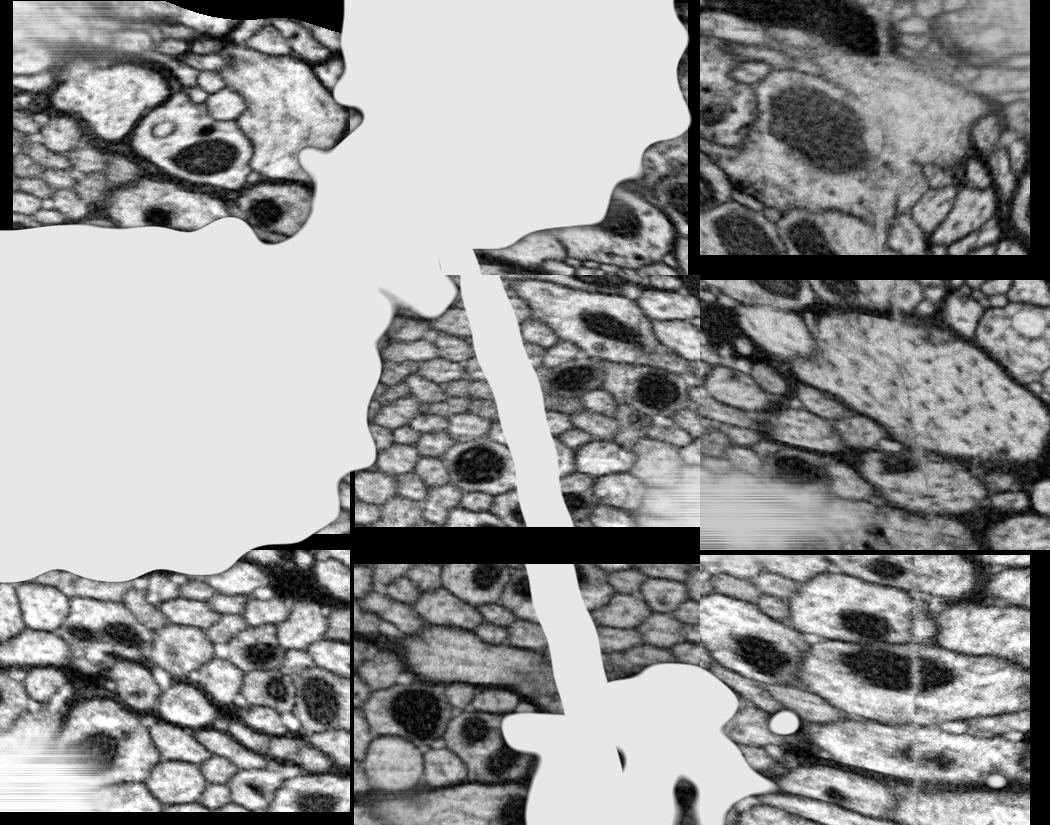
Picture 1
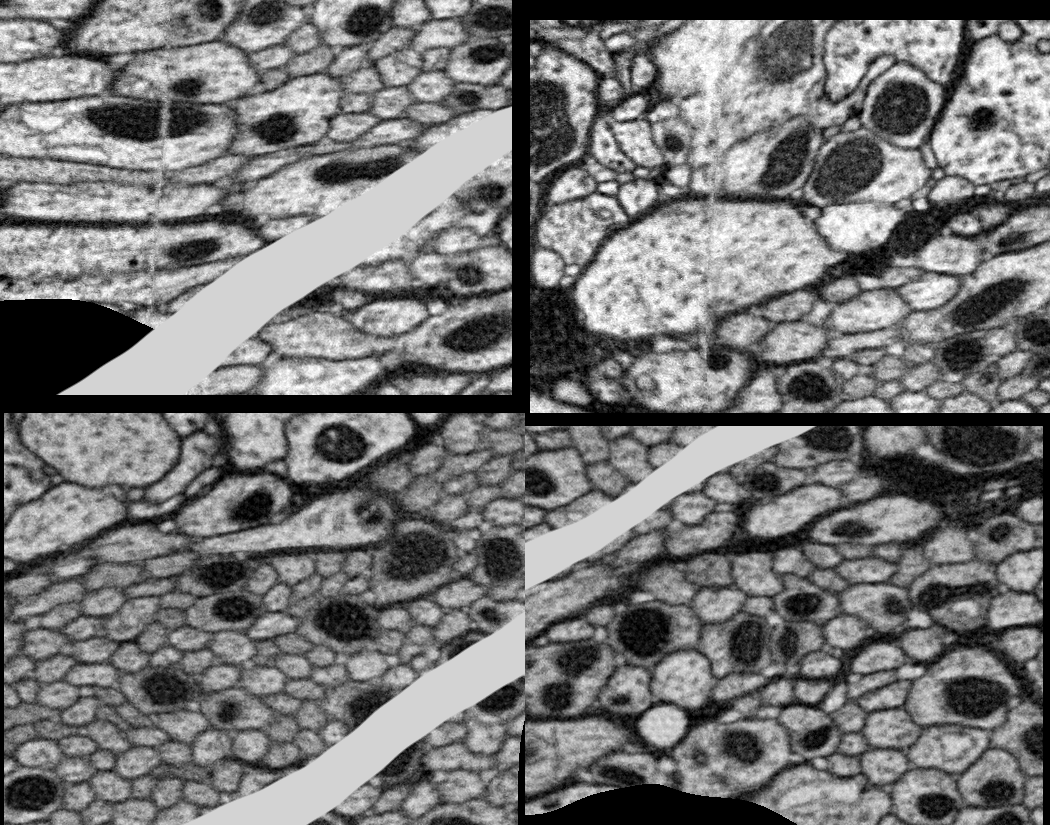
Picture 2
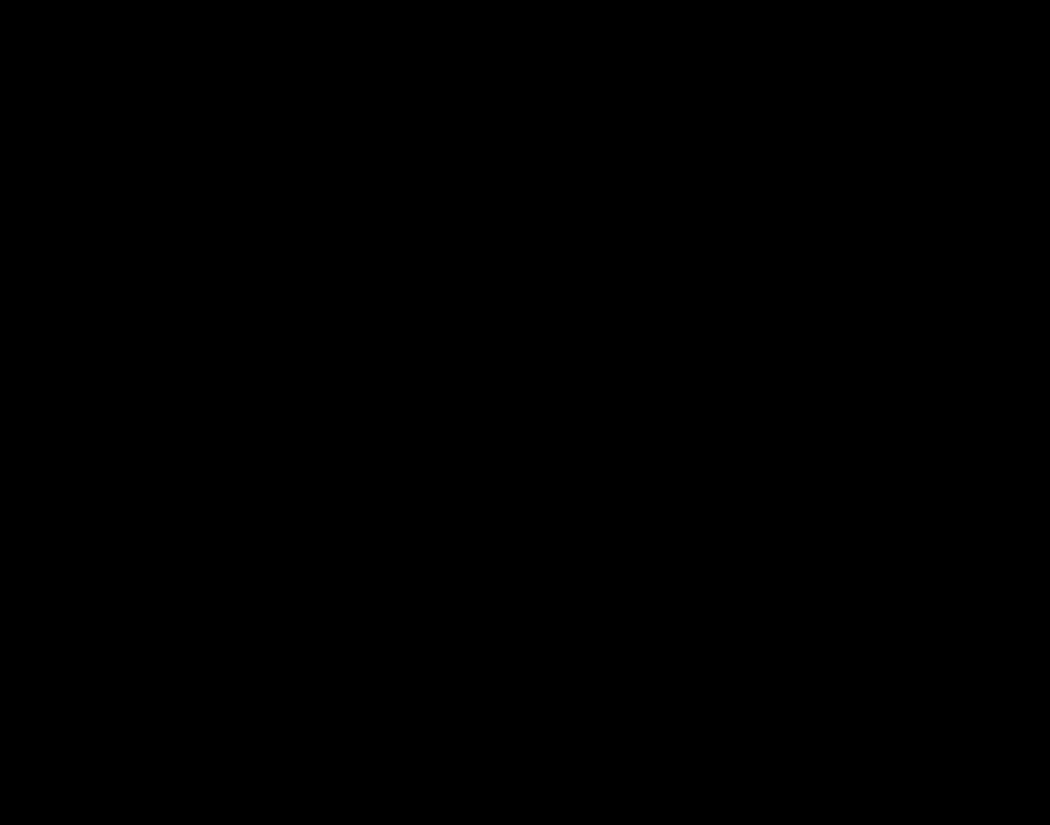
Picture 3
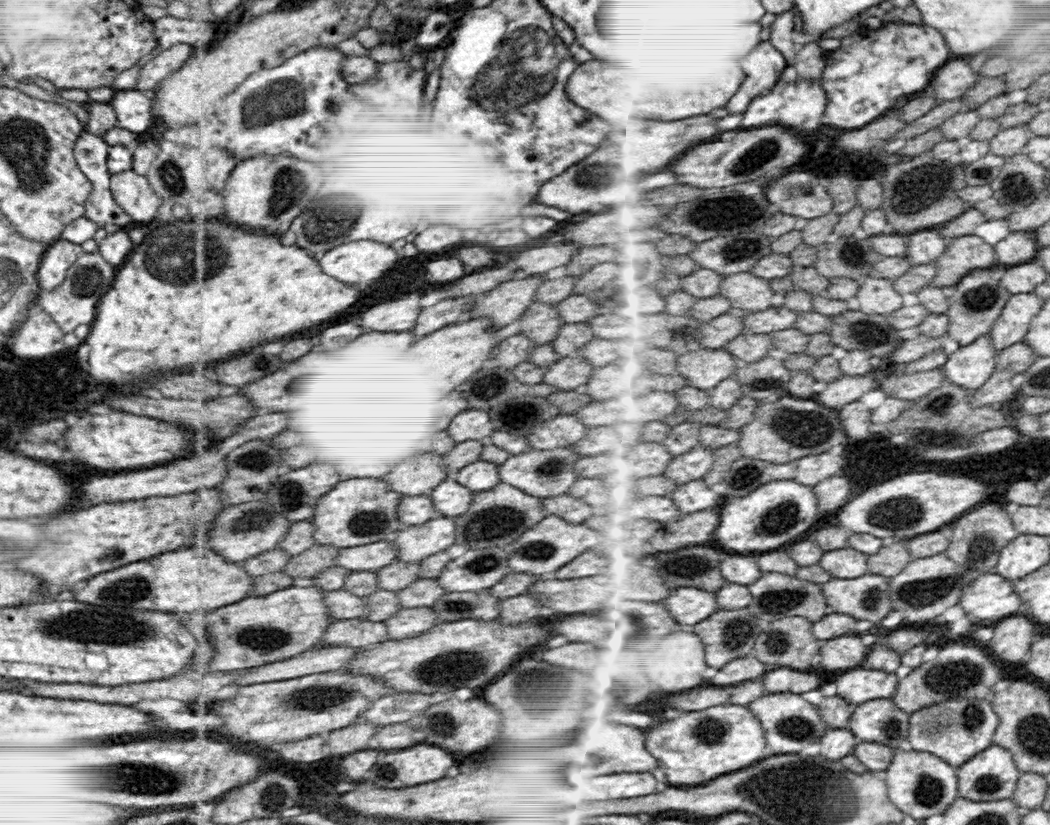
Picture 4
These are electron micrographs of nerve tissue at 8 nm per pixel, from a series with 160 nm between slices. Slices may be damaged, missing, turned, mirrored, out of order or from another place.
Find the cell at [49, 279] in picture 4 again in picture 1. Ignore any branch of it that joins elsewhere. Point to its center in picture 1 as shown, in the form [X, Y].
[1028, 288]

